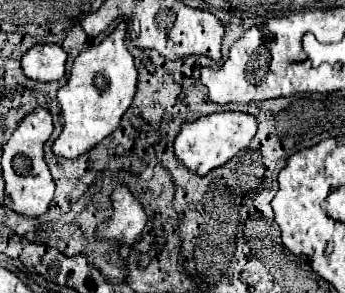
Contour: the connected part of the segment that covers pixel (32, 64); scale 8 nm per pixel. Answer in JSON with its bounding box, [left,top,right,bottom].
[21,44,67,82]

